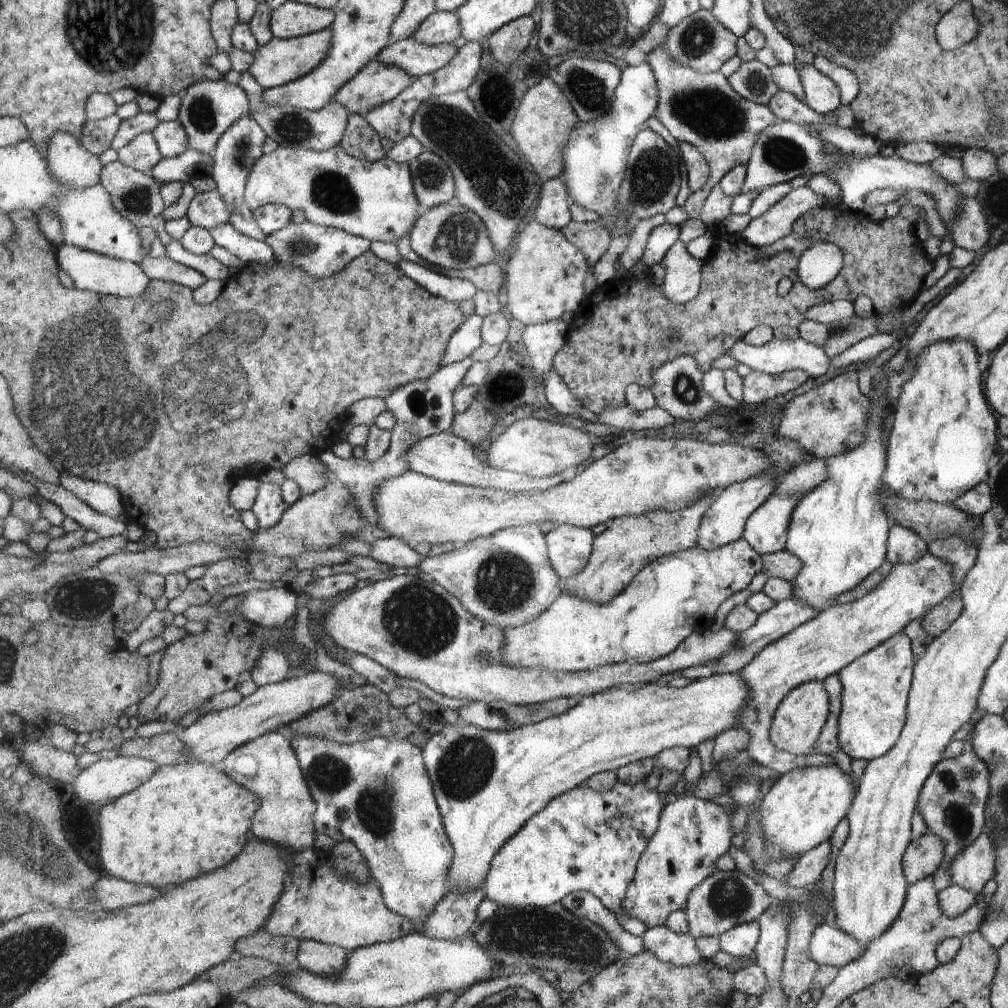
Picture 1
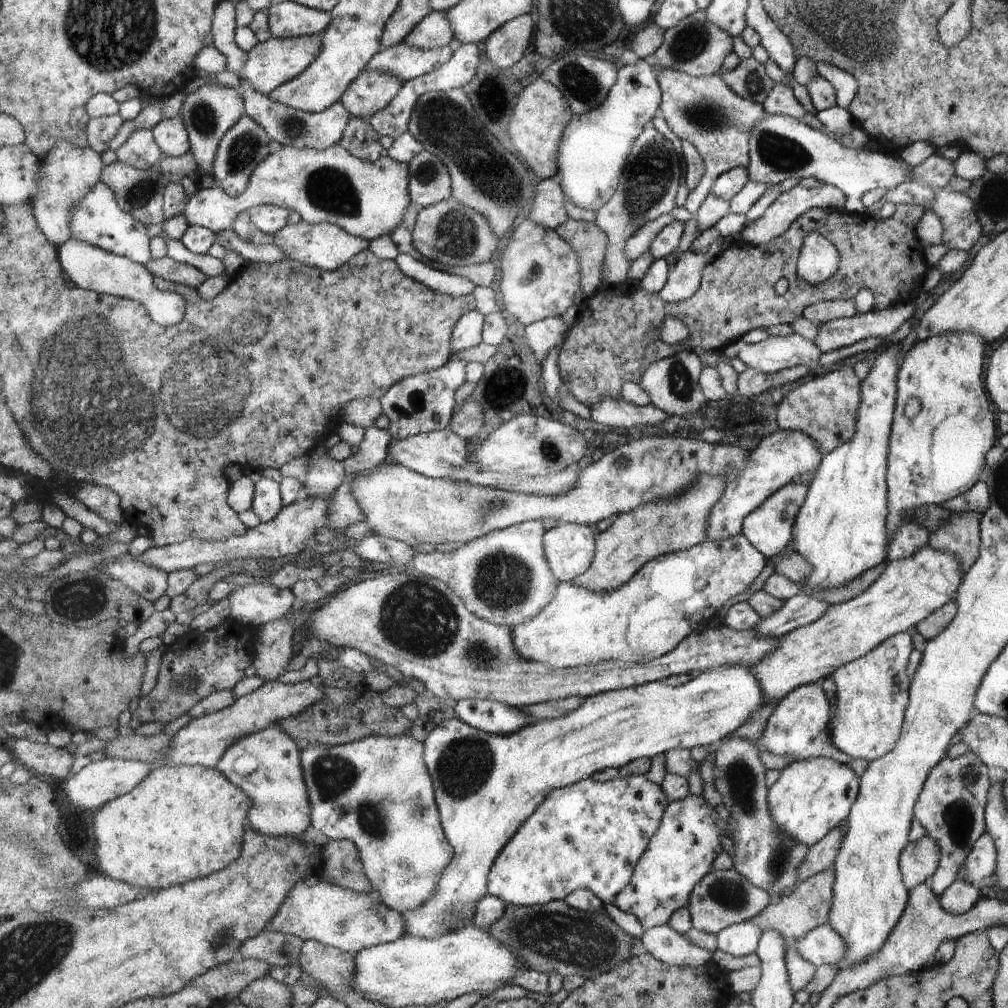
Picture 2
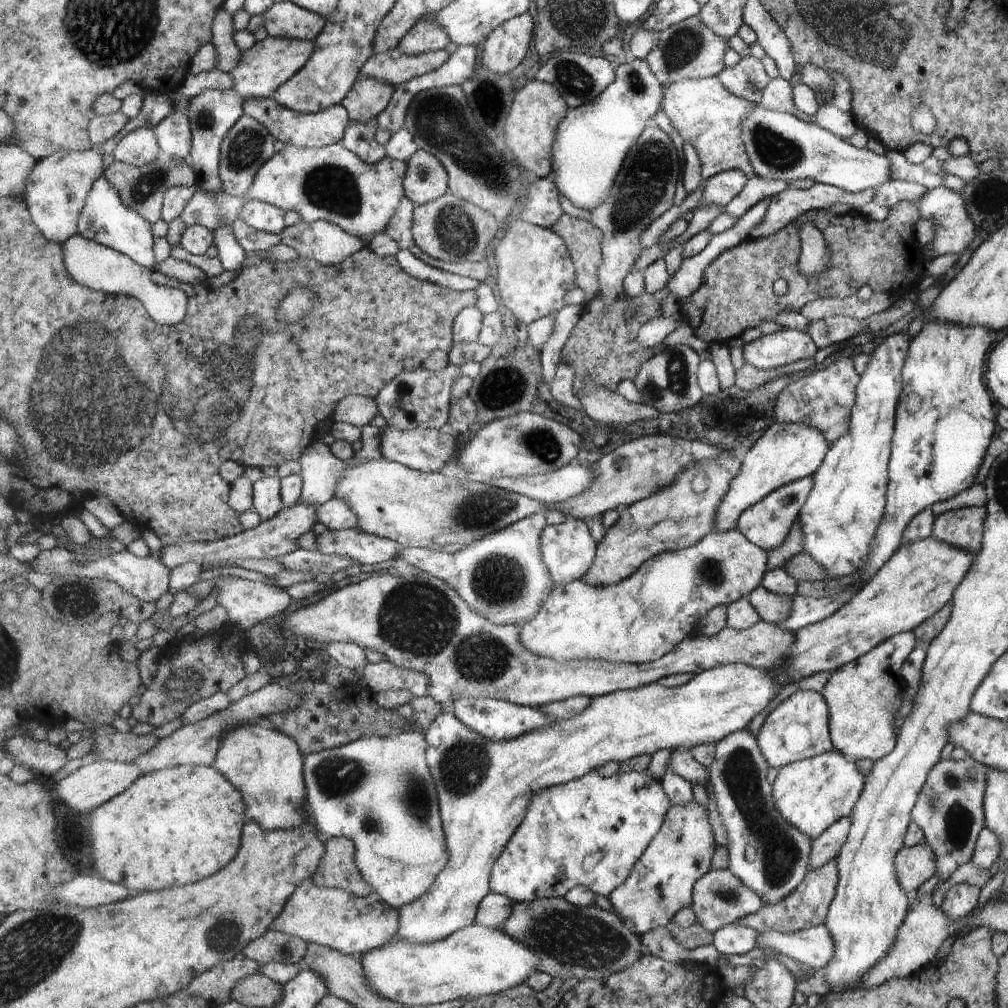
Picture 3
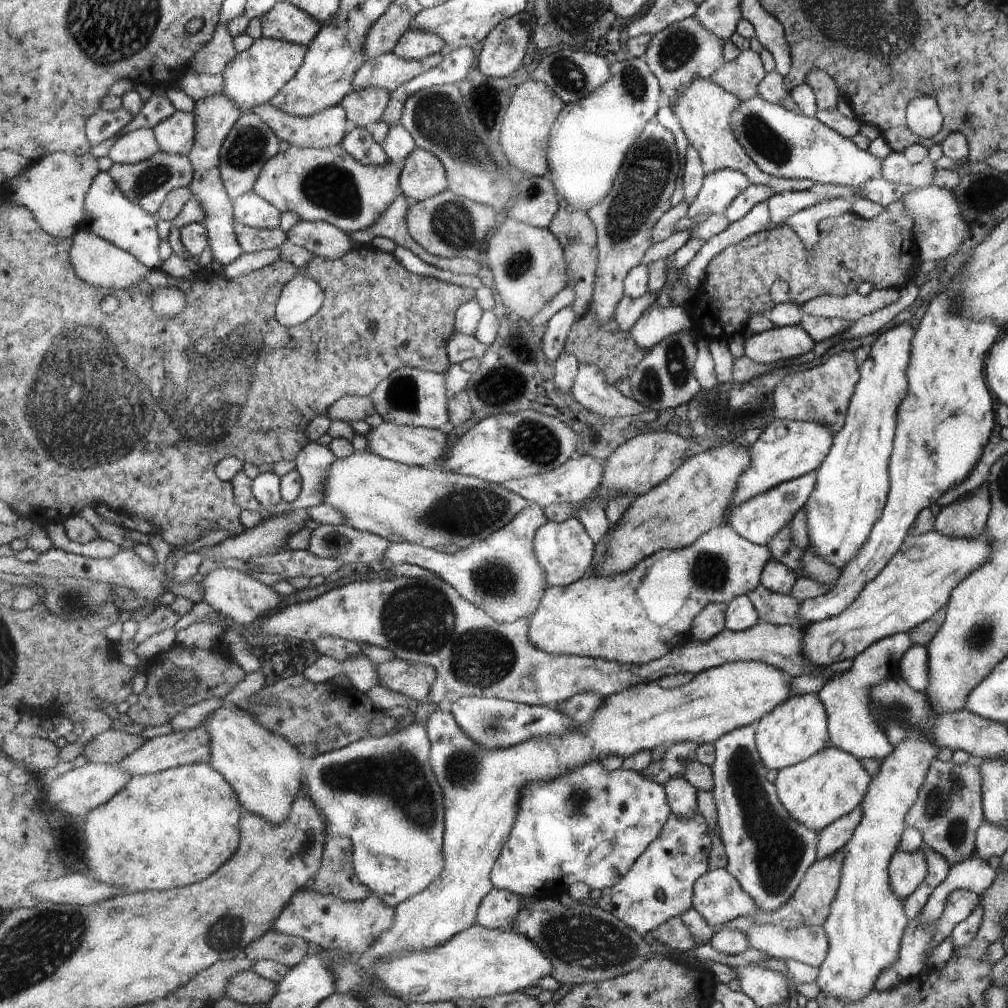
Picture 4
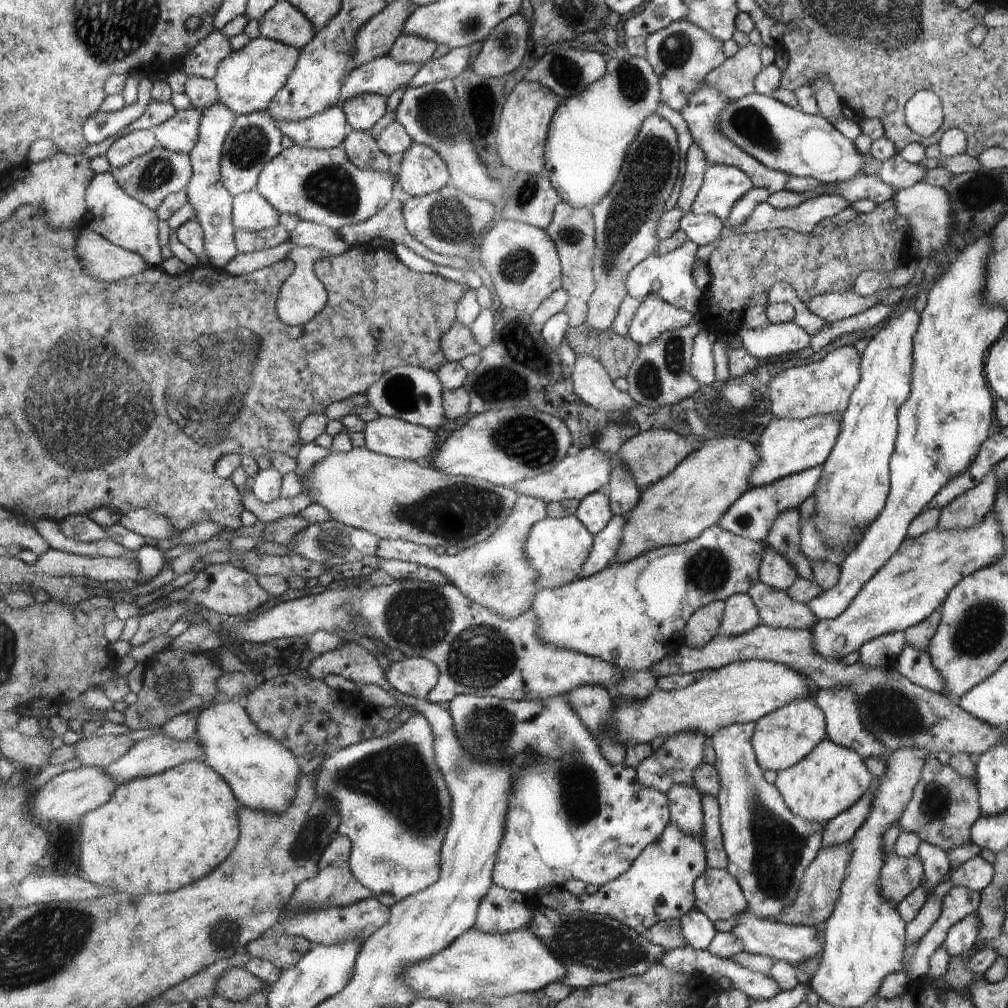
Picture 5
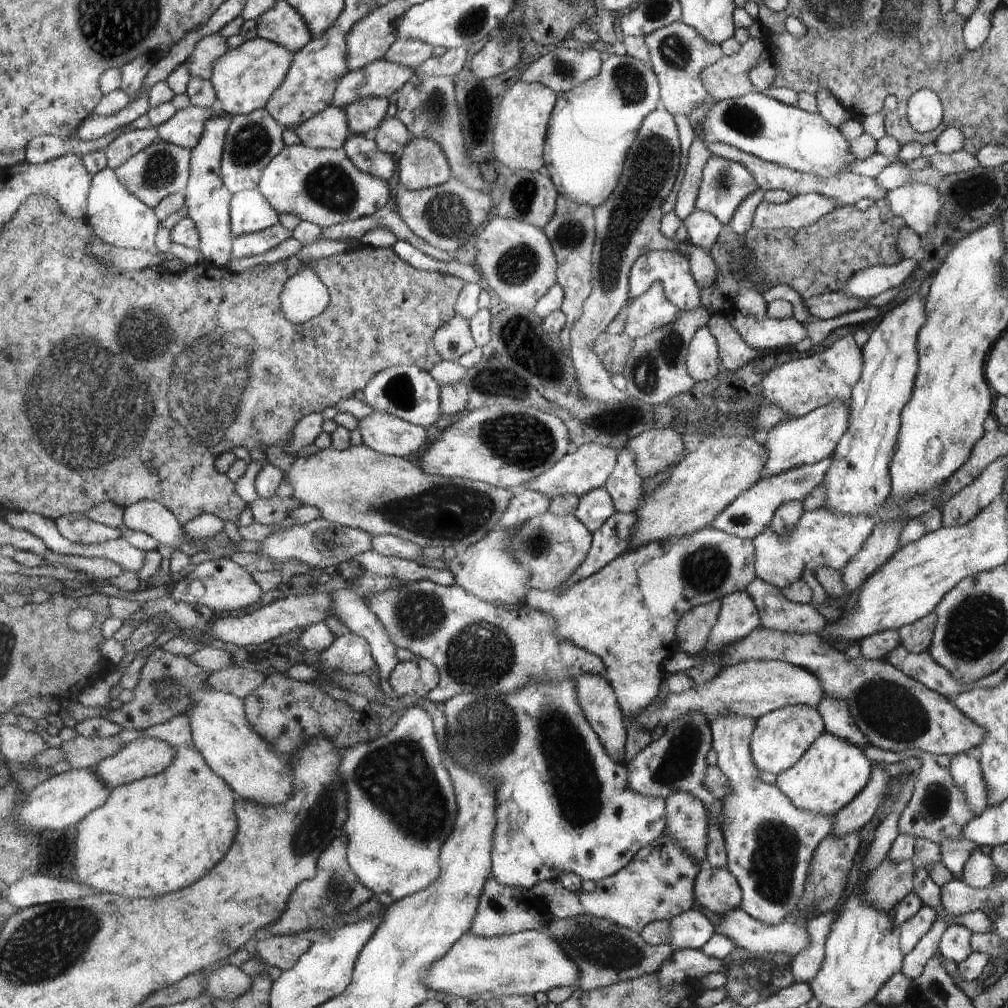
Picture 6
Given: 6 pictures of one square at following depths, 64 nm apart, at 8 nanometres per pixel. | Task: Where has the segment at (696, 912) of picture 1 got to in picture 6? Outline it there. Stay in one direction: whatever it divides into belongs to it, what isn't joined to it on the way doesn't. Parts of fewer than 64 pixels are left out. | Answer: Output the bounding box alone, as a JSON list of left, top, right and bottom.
[695,864,742,918]

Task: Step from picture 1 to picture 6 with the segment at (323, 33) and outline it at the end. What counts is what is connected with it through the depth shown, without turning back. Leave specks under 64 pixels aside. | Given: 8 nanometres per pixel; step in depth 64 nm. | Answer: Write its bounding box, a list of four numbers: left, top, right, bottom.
[211,36,295,116]

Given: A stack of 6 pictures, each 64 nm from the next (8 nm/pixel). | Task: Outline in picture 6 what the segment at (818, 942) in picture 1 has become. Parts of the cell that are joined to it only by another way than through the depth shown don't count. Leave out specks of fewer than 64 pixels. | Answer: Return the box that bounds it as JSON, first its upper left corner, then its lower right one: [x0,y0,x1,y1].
[712,907,809,958]

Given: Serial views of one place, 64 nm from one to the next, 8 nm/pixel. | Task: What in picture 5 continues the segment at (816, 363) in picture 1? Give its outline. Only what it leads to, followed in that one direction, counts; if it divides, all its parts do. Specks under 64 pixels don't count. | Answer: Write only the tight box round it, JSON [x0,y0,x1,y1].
[733,321,810,362]

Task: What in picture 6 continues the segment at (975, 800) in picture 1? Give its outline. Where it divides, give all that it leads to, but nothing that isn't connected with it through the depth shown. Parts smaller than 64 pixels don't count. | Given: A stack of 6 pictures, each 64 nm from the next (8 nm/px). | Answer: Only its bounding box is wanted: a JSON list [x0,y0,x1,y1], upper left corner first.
[863,746,977,886]

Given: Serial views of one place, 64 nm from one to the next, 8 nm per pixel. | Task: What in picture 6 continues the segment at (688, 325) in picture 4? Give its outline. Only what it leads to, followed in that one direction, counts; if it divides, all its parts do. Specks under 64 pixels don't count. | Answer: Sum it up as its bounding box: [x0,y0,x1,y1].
[625,281,681,340]

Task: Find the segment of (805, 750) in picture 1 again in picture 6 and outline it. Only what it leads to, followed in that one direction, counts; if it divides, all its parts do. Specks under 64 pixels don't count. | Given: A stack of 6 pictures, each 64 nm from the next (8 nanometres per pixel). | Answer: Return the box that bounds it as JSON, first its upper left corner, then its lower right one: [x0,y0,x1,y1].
[750,706,824,775]

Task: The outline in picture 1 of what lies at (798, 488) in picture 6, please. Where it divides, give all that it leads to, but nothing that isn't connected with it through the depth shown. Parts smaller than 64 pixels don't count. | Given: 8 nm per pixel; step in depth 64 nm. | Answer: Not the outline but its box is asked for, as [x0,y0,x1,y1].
[742,496,797,555]

